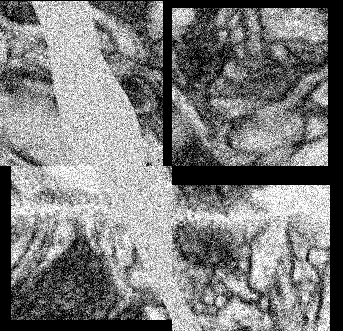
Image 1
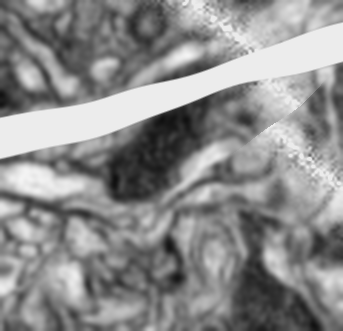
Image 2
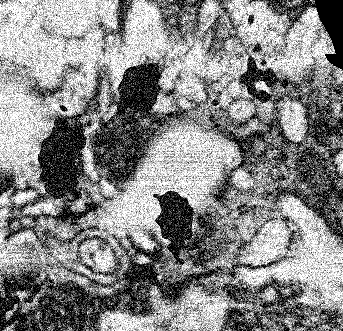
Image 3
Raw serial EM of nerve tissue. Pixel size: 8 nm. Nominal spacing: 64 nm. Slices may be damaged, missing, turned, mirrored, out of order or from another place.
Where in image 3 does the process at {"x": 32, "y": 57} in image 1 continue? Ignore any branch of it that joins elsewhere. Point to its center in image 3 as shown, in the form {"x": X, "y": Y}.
{"x": 270, "y": 240}

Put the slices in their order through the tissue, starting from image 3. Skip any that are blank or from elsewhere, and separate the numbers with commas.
3, 2, 1

